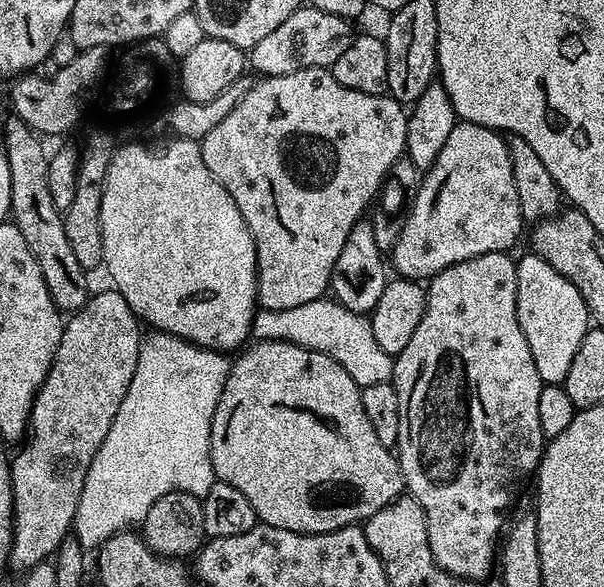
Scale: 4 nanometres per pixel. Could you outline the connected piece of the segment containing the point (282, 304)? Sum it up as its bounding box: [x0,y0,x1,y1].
[200,67,408,311]

